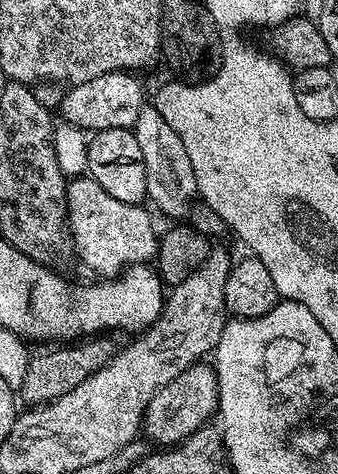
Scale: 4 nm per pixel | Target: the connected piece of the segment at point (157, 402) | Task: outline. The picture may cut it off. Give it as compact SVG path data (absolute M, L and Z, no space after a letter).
M199 360L188 367L176 380L164 384L148 404L146 414L142 417L141 433L147 434L159 448L177 446L189 434L201 429L215 417L218 409L218 371L213 365L205 366Z

